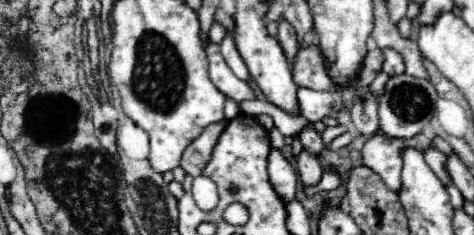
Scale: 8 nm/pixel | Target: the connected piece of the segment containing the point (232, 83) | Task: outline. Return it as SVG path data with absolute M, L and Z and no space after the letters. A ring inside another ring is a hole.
M207 43L205 45L205 53L209 59L209 75L211 81L215 83L215 87L229 99L233 99L235 103L247 101L247 99L255 99L255 91L249 87L247 81L241 81L239 77L235 77L235 73L229 69L229 65L225 63L219 45L215 43Z

